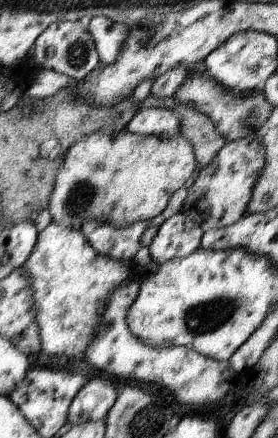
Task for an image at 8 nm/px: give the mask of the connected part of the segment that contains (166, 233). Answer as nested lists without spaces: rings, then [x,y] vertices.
[[[179,212],[170,217],[158,229],[150,248],[150,257],[155,266],[175,259],[183,253],[193,253],[201,247],[203,230],[194,219]]]

